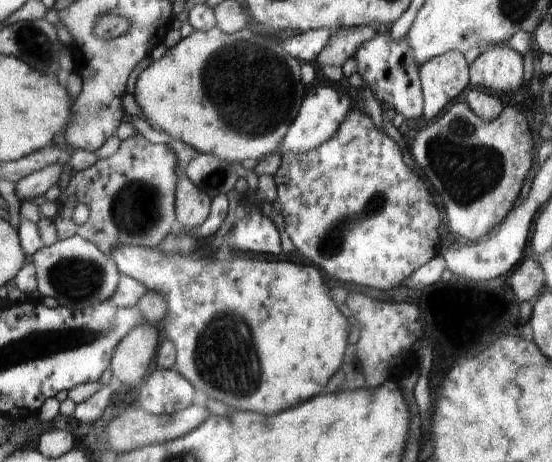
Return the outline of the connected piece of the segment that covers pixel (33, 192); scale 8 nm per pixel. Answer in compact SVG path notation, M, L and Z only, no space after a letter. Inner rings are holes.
M55 164L33 172L16 183L16 196L20 202L25 200L42 200L48 188L59 182L63 167L66 164Z

